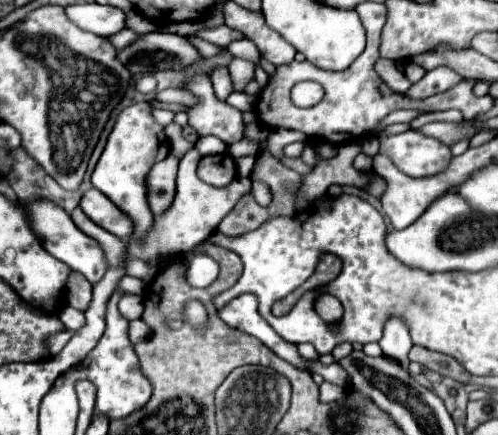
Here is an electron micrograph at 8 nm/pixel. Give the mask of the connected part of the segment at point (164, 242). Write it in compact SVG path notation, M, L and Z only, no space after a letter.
M190 149L182 157L178 179L176 179L176 195L174 195L170 209L166 209L166 213L162 213L162 217L154 217L150 231L142 239L130 239L126 243L128 257L140 259L140 261L158 261L158 259L168 261L168 259L174 259L174 257L194 249L194 245L202 243L206 237L210 237L216 231L218 223L232 211L232 207L238 203L238 199L250 191L248 177L242 181L234 179L232 185L222 187L222 189L200 181L196 175L196 165L200 159L202 159L202 155L196 149Z

